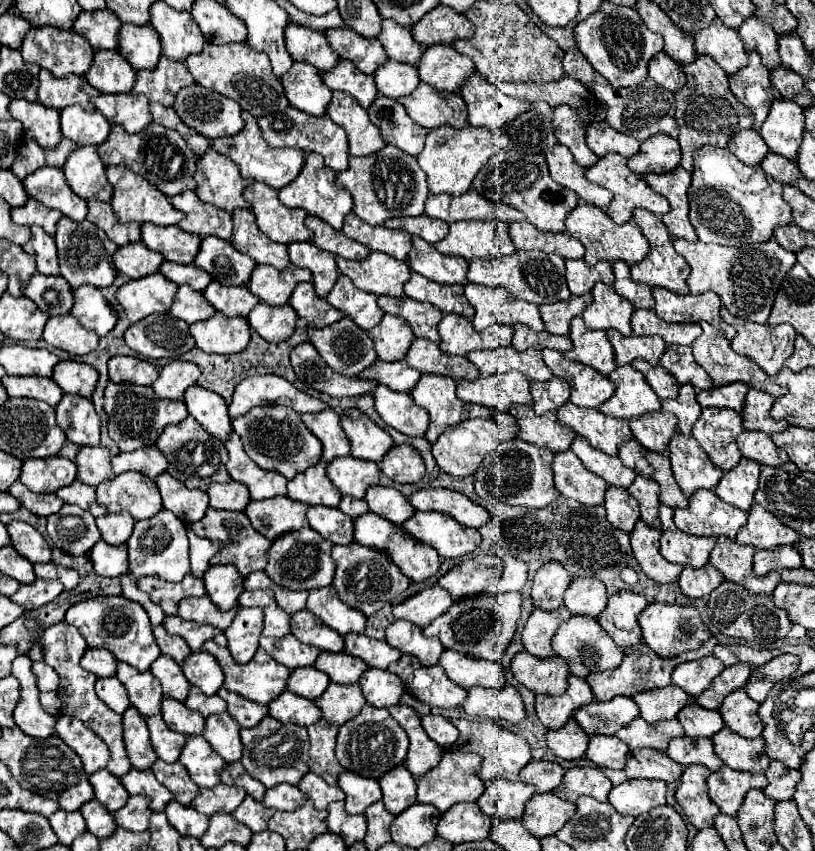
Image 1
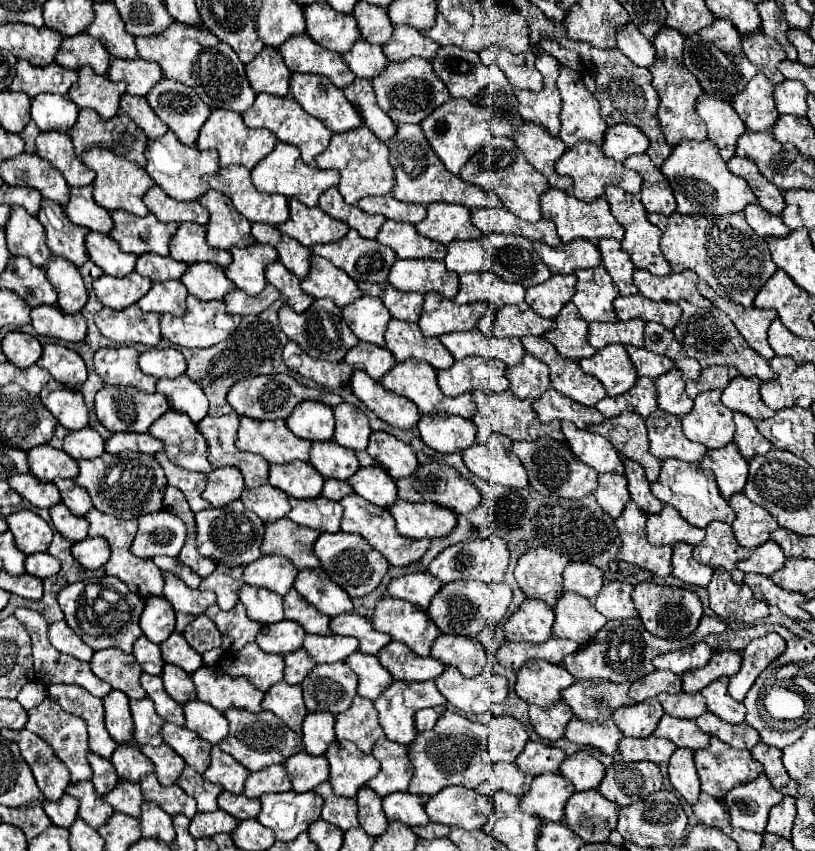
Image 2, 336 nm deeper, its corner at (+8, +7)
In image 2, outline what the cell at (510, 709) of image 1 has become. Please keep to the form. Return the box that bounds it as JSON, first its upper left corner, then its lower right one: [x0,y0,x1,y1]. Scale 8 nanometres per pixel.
[435,666,509,714]

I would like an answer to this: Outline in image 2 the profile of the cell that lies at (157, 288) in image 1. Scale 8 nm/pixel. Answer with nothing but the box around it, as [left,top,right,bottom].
[93,272,151,310]

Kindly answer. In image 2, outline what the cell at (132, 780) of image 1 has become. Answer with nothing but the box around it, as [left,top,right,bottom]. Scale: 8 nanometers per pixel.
[111,744,155,782]

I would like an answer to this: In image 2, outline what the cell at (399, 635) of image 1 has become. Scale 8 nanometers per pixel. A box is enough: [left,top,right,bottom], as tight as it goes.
[371,598,441,656]

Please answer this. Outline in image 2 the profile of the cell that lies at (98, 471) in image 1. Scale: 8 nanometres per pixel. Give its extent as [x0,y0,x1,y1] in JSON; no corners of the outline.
[63,428,105,460]

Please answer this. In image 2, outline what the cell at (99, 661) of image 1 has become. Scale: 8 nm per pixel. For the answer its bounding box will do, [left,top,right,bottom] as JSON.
[49,620,93,662]

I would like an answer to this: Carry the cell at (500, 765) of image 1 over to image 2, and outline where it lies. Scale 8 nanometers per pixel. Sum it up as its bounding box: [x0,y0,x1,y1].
[489,716,527,762]

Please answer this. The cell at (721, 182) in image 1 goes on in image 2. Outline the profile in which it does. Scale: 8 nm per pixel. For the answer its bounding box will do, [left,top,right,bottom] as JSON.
[661,140,757,216]

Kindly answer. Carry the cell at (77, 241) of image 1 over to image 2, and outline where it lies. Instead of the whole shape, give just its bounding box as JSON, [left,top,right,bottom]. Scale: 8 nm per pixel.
[37,200,89,266]

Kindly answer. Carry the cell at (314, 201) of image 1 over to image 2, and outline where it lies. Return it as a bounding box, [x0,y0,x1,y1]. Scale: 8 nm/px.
[251,142,339,206]

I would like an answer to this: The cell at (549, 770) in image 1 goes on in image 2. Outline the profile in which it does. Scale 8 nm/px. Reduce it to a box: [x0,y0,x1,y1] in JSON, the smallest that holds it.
[515,740,565,776]

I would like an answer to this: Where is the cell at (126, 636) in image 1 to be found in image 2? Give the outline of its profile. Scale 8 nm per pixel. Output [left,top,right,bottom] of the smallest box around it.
[57,576,143,652]

